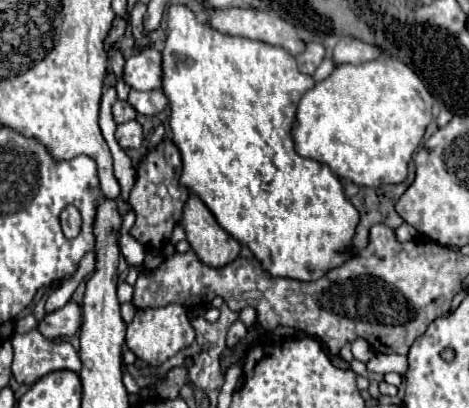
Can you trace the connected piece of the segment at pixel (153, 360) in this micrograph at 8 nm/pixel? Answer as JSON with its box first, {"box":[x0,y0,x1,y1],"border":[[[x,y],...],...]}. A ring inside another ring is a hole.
{"box":[127,305,195,367],"border":[[[167,305],[161,309],[137,309],[135,319],[127,325],[127,347],[151,367],[159,367],[171,359],[179,349],[185,349],[195,341],[195,331],[187,319],[187,311],[181,305]]]}

